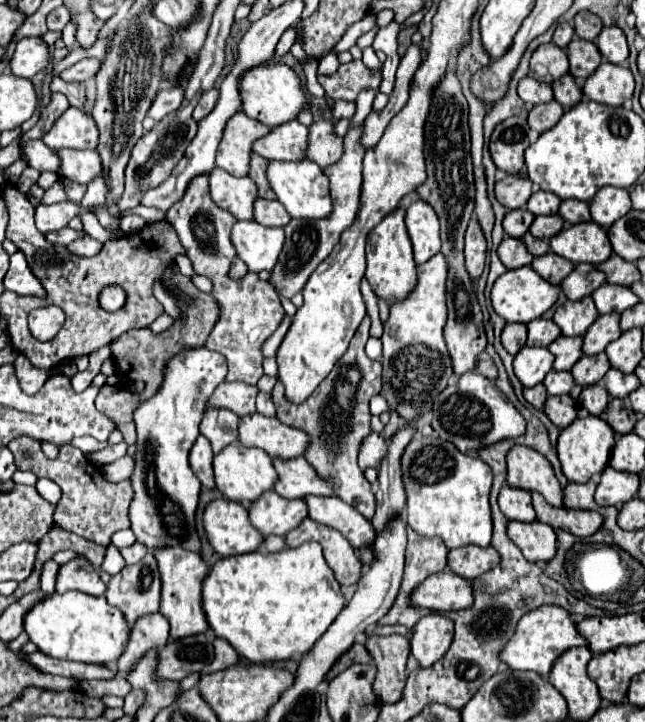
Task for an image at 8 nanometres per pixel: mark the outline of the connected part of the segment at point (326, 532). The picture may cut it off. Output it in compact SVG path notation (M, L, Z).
M306 518L298 528L288 532L286 536L286 544L290 548L312 540L324 548L324 558L342 586L354 586L360 580L362 562L358 560L358 554L350 546L350 542L338 530Z

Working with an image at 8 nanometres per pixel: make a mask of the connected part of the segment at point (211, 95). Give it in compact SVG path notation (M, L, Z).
M212 88L208 92L202 92L202 96L200 96L200 118L210 114L210 110L216 106L216 100L218 100L218 90L216 88Z

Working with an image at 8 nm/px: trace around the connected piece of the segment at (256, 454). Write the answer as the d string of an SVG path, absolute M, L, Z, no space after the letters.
M238 442L232 446L226 446L220 454L214 456L214 478L216 478L216 488L224 494L224 498L240 504L248 504L248 506L256 498L260 498L264 492L272 490L274 484L278 482L278 474L272 466L270 456L264 450L246 448Z

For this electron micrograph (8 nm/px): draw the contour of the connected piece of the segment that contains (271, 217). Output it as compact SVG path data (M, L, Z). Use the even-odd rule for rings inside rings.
M258 198L254 204L254 220L260 222L262 226L278 228L278 226L286 226L292 218L278 200Z

